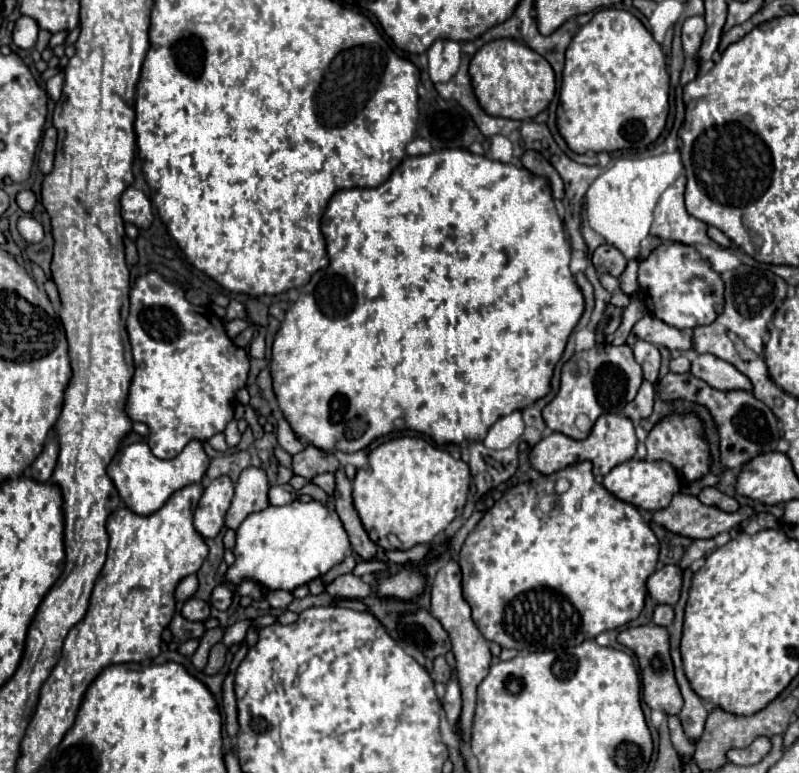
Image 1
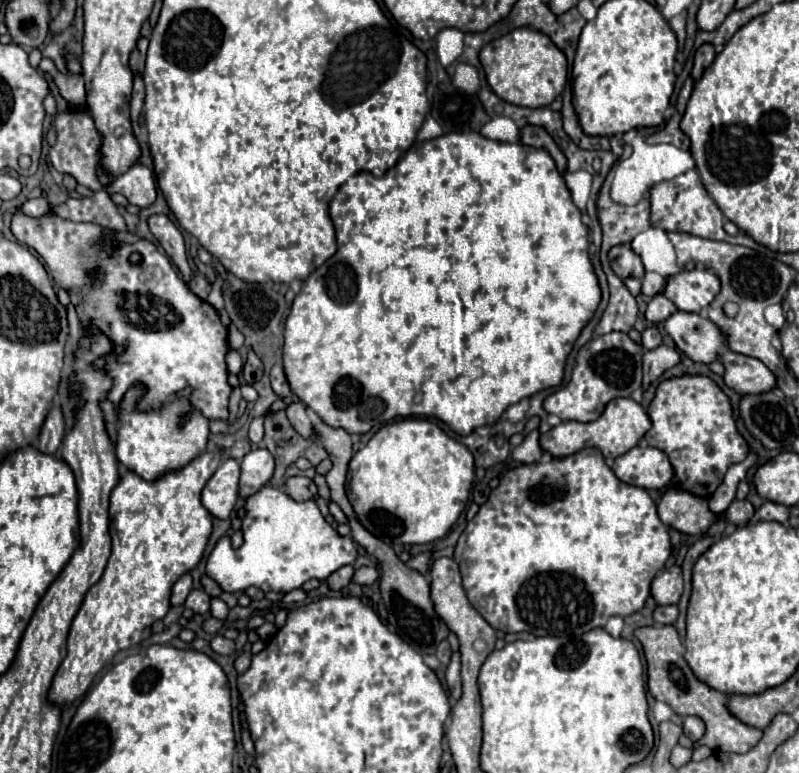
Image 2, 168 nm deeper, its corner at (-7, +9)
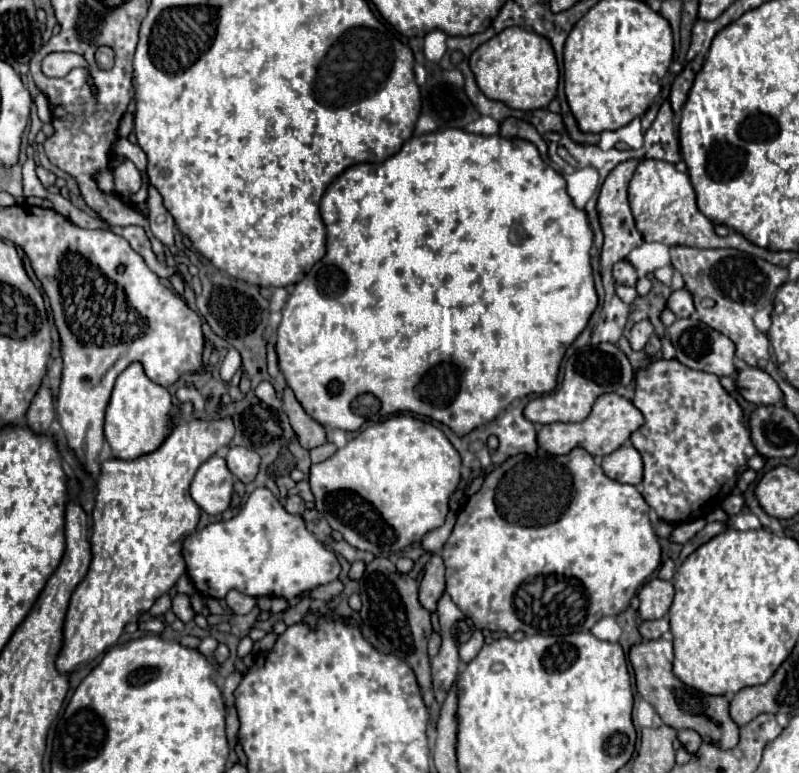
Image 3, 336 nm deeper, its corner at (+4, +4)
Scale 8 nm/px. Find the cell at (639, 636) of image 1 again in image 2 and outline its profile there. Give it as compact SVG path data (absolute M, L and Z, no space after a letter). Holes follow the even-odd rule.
M654 624L654 626L638 628L634 634L640 640L646 662L648 662L648 692L656 700L666 702L678 716L698 716L704 720L706 734L698 744L704 744L704 746L708 746L712 750L720 750L720 752L748 752L758 744L762 730L740 722L734 714L730 714L730 710L726 706L728 696L724 692L718 692L718 690L706 686L692 674L692 670L688 668L688 664L682 656L682 652L684 652L682 642L680 642L680 636L674 626Z

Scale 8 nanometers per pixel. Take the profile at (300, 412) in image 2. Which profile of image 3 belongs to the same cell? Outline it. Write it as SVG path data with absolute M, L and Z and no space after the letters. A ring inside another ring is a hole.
M261 383L257 389L255 389L255 395L265 401L267 405L273 405L273 409L281 409L281 401L275 397L275 389L271 387L271 383Z

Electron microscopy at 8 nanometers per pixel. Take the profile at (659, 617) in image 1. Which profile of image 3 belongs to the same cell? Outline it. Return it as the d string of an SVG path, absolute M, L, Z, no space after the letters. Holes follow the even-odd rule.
M667 617L641 621L641 625L639 625L639 631L641 631L643 639L659 639L667 629L669 629L669 619Z

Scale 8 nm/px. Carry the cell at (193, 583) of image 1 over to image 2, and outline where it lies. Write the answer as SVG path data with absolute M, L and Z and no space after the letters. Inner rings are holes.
M184 574L184 576L174 584L174 588L172 588L170 604L172 604L172 606L180 606L180 604L186 600L190 588L192 588L192 578L190 578L190 574Z

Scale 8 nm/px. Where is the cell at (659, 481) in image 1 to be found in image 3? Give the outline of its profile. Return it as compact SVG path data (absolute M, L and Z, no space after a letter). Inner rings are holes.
M623 445L617 453L603 457L603 471L607 477L619 483L639 485L643 481L643 461L633 445Z

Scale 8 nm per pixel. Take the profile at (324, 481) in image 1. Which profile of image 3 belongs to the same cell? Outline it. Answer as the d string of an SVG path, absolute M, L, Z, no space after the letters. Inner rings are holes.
M325 443L325 445L321 445L321 447L317 447L317 449L311 451L311 461L313 463L321 463L321 461L329 459L335 451L337 451L337 447L333 443Z

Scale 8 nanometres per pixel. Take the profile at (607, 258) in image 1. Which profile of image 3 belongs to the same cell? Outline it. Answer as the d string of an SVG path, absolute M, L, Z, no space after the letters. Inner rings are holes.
M617 261L613 265L613 279L617 285L635 285L637 283L637 273L629 261Z

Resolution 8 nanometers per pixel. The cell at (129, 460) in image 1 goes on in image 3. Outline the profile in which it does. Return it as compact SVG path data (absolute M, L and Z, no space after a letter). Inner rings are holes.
M139 363L129 365L115 381L105 415L105 441L113 457L141 457L141 453L153 453L153 449L161 445L161 437L169 433L169 413L173 413L171 393L147 379Z

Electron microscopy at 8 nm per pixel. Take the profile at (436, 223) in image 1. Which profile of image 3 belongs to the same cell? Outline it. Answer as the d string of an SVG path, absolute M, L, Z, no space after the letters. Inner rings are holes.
M445 129L411 137L383 163L353 165L341 173L321 199L321 217L323 223L327 223L327 255L311 267L311 273L307 273L289 295L275 343L279 369L285 375L287 385L317 423L343 431L357 431L363 425L379 423L393 413L415 413L439 421L453 429L457 437L463 437L471 433L471 429L493 421L511 401L555 389L559 363L567 347L587 327L587 321L597 307L589 261L593 233L587 225L585 211L571 203L571 197L565 191L565 179L541 159L533 143L505 139L501 135L473 135L463 129Z

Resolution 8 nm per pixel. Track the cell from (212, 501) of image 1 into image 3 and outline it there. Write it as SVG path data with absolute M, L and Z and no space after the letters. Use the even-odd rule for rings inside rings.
M211 457L205 461L193 481L191 497L209 515L219 515L227 511L233 495L233 475L221 457Z

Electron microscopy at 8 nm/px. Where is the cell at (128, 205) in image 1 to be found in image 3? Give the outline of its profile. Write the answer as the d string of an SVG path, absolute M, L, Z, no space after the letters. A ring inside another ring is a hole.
M123 161L113 171L113 177L115 177L115 191L121 197L131 197L141 189L141 175L131 161Z

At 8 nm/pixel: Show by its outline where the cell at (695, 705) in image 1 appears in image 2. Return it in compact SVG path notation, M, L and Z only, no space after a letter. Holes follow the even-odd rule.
M688 716L684 718L684 734L692 740L692 742L698 742L702 736L704 736L706 728L704 728L704 722L696 716Z

